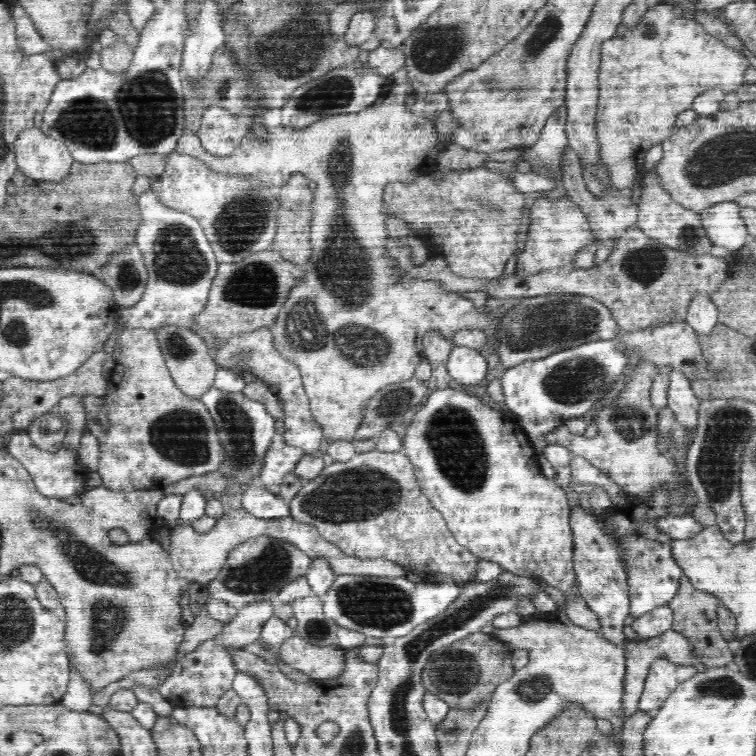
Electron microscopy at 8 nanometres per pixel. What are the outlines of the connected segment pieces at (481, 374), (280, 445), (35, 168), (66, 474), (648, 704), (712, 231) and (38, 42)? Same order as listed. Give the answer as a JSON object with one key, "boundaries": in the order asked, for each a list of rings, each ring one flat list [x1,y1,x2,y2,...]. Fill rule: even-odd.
{"boundaries":[[[455,346,447,358,448,373,453,382,478,385,488,372,488,362,476,349,466,346]],[[275,419,275,433,264,455,263,467,260,471,266,489,274,494,279,494,279,484,290,472,293,472,300,458,304,458,304,449,296,446,288,446,284,438,285,424]],[[32,128,20,132,15,142,15,158,17,169,30,176,34,181,58,182,67,177,75,162,68,148,48,136,45,136,40,129]],[[23,433,12,434,6,450,29,472,36,488,47,497,62,499,72,496,84,497,88,473,86,465,80,463,77,450,62,448,58,452,45,454]],[[659,658,651,664,638,704,638,711,655,713,671,696,671,692,685,680,698,672,694,665,680,666,666,658]],[[726,201,699,212,705,232,716,248,740,250,744,246,749,235,739,213,740,207,734,201]],[[15,2,15,8,11,12,13,12,12,15,16,21,16,34,22,50,28,55,38,53,53,54,50,43,44,41,44,37,36,29,36,25,26,13,26,9,20,3]]]}

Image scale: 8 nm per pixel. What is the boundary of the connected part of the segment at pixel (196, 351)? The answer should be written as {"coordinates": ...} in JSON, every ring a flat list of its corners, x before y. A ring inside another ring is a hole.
{"coordinates":[[162,325,155,330,155,333,165,358,165,364,172,378,175,379,176,386,180,387,185,395,200,399,213,386,215,374,219,369,212,355,208,353,206,341,195,330,179,325]]}

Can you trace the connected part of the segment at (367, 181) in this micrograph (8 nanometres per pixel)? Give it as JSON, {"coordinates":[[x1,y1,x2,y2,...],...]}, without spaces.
{"coordinates":[[406,80,403,84,394,84,390,88,386,88,379,95,379,98,370,107,366,107,365,110,358,111,356,114,338,114,332,115,332,118,318,119,317,122,310,123,308,127,294,128,276,126,276,128,268,128,265,126,265,131,262,133,260,139,256,139,253,136,253,132,248,132,246,136,240,141,240,146,232,152,232,156,215,156,214,154,208,153,200,142,200,139,196,134,190,132,190,130,184,128,183,135,178,140,176,152,178,154,186,154,187,156,194,156,201,162,204,162,208,168,214,170,214,172,222,171,229,175,245,175,248,177,260,178,260,181,265,183,268,187,279,186,281,187,291,176,300,172,310,178,312,182,316,182,317,187,314,192,314,200,312,204,312,223,311,223,311,234,310,243,312,243,312,256,308,262,304,262,302,266,303,270,306,271,306,276,302,280,302,284,298,284,284,301,282,310,277,314,273,324,271,325,272,338,275,343,276,350,283,355,285,359,291,360,296,366,300,366,300,374,303,378,303,387,306,391,306,396,311,404,312,415,316,419,316,422,320,423,324,433,325,444,336,442,339,440,353,441,355,440,356,430,364,420,364,413,366,412,366,406,378,390,383,389,385,386,394,384,395,382,402,382,409,378,415,377,416,368,418,364,424,358,423,356,423,336,428,331,438,331,444,338,452,340,454,333,460,329,480,329,481,331,486,330,486,327,490,325,490,322,494,320,494,314,501,306,504,306,506,301,504,298,492,298,488,296,485,303,484,312,480,313,476,309,476,306,465,297,461,297,458,293,450,292,449,290,442,290,438,288,435,283,429,281,406,281,396,280,397,276,404,274,403,270,398,268,390,268,389,261,386,260,385,256,385,244,384,240,389,237,388,231,386,230,387,215,384,214,384,208,386,203,384,202,384,191,388,182,406,182,411,183,418,177,427,177,432,172,437,170,437,158,442,153,441,140,438,140,436,136,437,131,434,128,434,120,426,118,424,114,414,114,406,108,406,96,408,96,408,86,412,84,412,80]]}

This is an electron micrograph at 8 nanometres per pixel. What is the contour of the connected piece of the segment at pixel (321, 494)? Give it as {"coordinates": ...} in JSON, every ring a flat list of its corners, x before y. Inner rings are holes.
{"coordinates":[[374,449,356,453,348,462,326,463,320,476,303,482,300,492,291,500,289,506,292,519,315,526,322,537,348,556,361,559,385,558,406,568,424,569,428,572,428,577,446,574,453,578,450,583,458,585,475,579,478,564,481,562,474,553,456,542,442,513,432,506,420,488,414,465,404,449,396,452]]}

